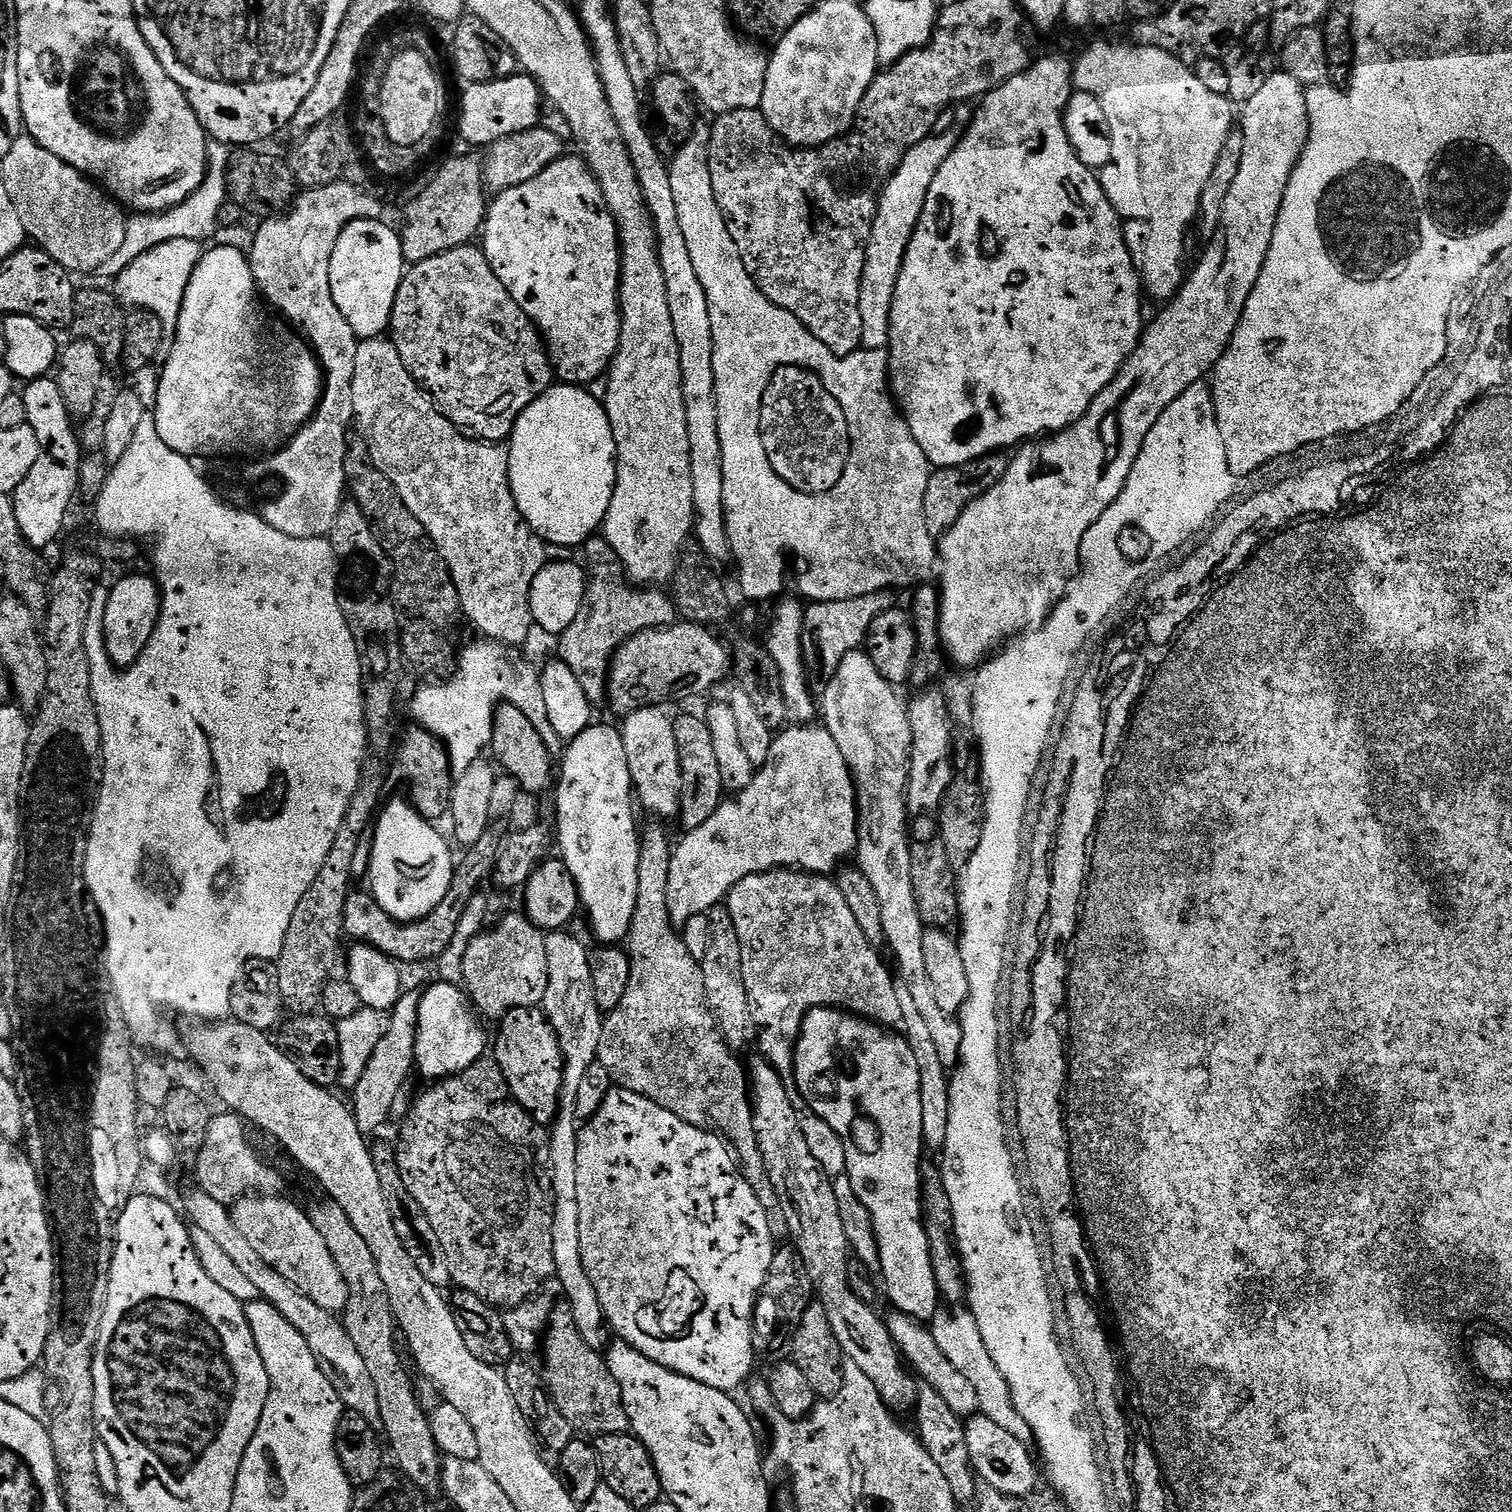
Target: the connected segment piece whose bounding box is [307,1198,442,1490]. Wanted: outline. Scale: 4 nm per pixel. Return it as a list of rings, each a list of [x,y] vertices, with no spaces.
[[[327,1198],[321,1200],[321,1204],[307,1209],[308,1217],[310,1222],[314,1222],[314,1230],[322,1234],[322,1242],[326,1242],[326,1250],[330,1250],[348,1287],[348,1301],[342,1313],[344,1328],[350,1334],[354,1346],[358,1346],[358,1354],[362,1354],[362,1362],[366,1362],[366,1371],[378,1393],[379,1427],[383,1439],[390,1449],[391,1459],[392,1456],[396,1459],[395,1467],[408,1477],[409,1482],[421,1490],[435,1489],[440,1482],[442,1458],[430,1430],[429,1413],[418,1406],[418,1400],[414,1398],[412,1376],[404,1370],[400,1356],[396,1353],[398,1325],[392,1315],[390,1294],[386,1294],[386,1286],[382,1286],[382,1274],[378,1274],[370,1246],[366,1246],[362,1234],[354,1230],[354,1222],[346,1218],[346,1210]]]

